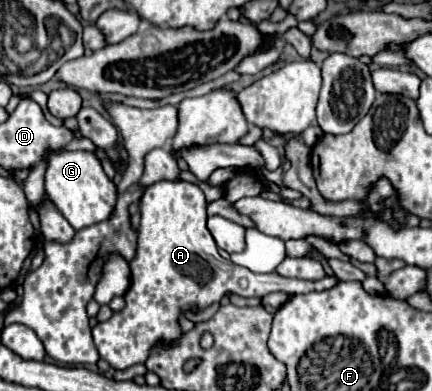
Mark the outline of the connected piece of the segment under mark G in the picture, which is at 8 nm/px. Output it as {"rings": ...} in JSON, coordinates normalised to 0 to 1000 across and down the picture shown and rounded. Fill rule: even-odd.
{"rings":[[[120,381],[102,396],[106,427],[106,499],[125,514],[130,535],[157,560],[157,570],[181,591],[204,575],[245,565],[269,524],[269,473],[245,453],[231,407],[208,386],[153,386]]]}

